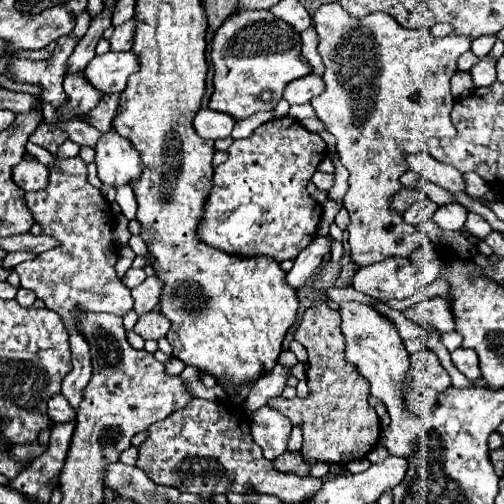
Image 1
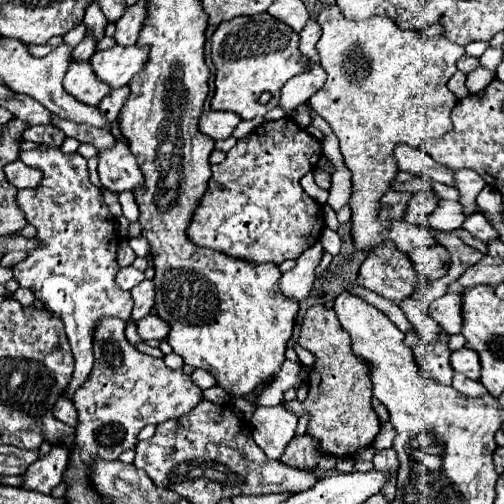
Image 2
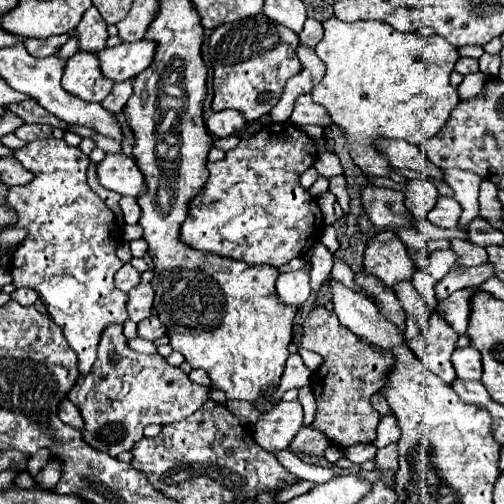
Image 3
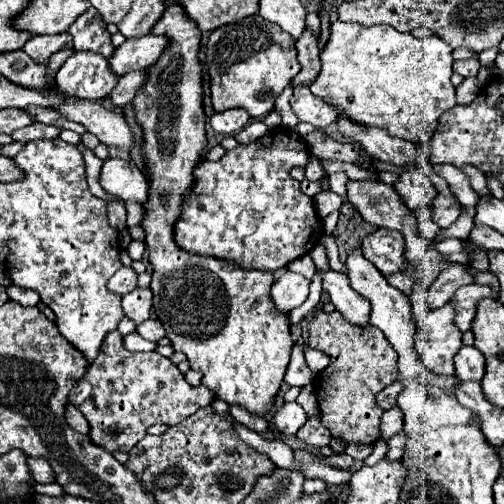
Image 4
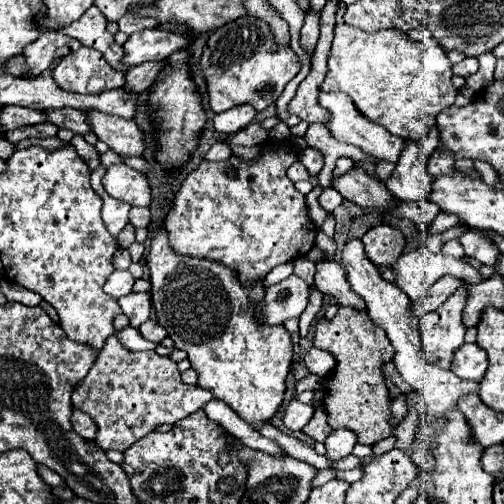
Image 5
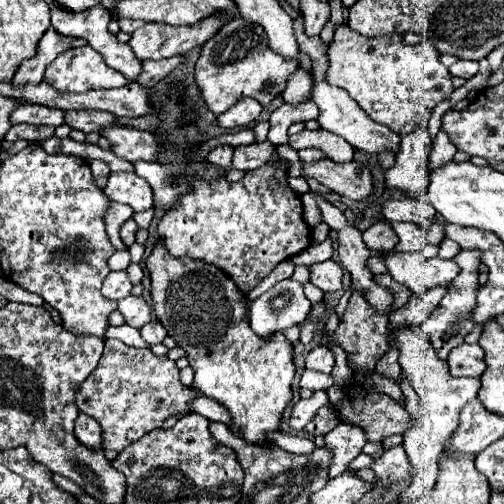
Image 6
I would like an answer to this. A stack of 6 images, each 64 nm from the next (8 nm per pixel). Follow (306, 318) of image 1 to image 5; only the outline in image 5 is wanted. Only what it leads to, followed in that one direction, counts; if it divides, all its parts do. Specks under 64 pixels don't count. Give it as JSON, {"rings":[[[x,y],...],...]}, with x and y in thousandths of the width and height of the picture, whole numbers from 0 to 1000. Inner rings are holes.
{"rings":[[[675,607],[659,635],[639,635],[623,659],[623,687],[651,694],[667,710],[663,738],[647,750],[643,810],[651,817],[651,841],[667,849],[690,849],[710,861],[714,881],[746,881],[758,869],[782,861],[786,845],[778,833],[778,790],[766,770],[758,722],[778,714],[782,690],[762,659],[746,647],[726,615]]]}

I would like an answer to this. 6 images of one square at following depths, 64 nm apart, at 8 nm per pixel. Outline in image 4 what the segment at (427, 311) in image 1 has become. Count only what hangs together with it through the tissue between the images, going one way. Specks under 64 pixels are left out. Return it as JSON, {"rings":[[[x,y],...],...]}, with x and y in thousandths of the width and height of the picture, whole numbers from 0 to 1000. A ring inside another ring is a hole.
{"rings":[[[929,563],[929,567],[917,567],[897,595],[905,595],[905,611],[909,611],[909,623],[905,623],[905,647],[925,659],[937,651],[937,639],[940,639],[940,627],[944,627],[944,611],[952,603],[956,591],[980,591],[988,595],[988,579],[976,571],[976,567],[956,567],[956,563]]]}

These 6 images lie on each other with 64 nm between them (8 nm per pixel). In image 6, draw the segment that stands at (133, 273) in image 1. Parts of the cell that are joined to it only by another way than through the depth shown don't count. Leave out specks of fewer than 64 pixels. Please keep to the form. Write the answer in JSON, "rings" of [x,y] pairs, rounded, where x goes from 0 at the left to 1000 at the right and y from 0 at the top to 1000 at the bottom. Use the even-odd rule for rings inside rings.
{"rings":[[[218,540],[206,552],[206,563],[202,563],[206,591],[238,595],[238,591],[250,591],[258,579],[262,579],[262,563],[258,563],[250,540]]]}

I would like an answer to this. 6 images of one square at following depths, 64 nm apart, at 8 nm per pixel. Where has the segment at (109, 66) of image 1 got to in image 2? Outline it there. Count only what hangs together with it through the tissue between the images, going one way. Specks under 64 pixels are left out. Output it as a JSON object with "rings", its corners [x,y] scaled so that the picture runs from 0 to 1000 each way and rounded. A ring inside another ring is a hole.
{"rings":[[[226,91],[218,99],[190,103],[179,123],[190,151],[210,163],[218,175],[250,171],[266,147],[286,135],[298,95],[290,91]]]}

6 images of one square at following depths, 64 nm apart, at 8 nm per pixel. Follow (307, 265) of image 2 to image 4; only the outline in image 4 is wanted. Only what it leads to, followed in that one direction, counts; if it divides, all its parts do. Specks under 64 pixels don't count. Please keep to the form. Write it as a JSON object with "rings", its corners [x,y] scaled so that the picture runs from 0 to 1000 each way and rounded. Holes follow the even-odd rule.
{"rings":[[[567,540],[552,560],[540,563],[540,575],[536,575],[548,615],[556,623],[575,623],[583,611],[599,607],[611,591],[611,567],[615,560],[603,548]]]}

